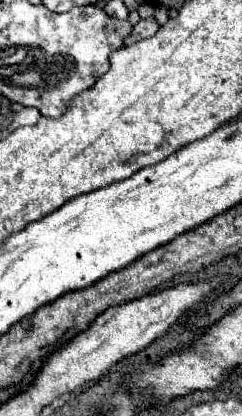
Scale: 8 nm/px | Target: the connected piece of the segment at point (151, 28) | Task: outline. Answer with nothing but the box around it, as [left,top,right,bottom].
[124,18,158,44]

